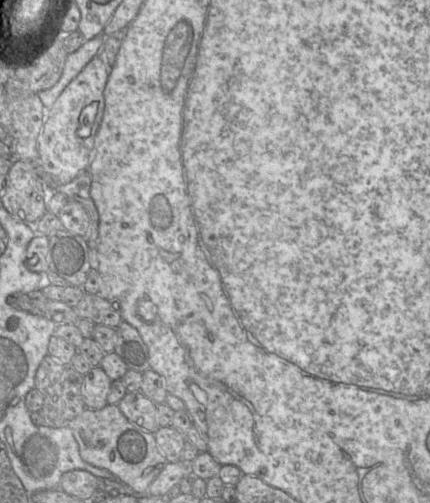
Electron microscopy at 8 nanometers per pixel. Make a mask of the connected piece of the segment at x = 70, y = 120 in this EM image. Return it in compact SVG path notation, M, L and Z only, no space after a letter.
M96 55L47 109L38 137L38 166L44 175L51 178L51 185L67 184L89 168L103 117L104 89L111 67Z

